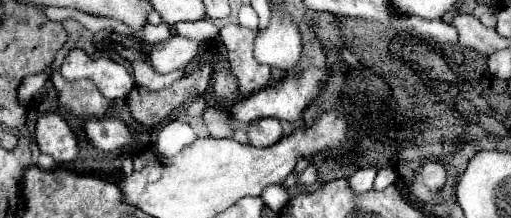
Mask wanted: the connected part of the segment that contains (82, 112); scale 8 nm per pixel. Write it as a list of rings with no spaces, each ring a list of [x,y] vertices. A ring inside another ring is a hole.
[[[55,71],[55,73],[51,75],[51,81],[53,81],[55,89],[59,91],[59,103],[61,103],[63,107],[67,107],[71,113],[79,115],[79,117],[103,117],[103,115],[107,113],[109,105],[111,105],[109,99],[105,99],[105,97],[99,93],[99,89],[93,87],[93,81],[65,81],[59,71]]]

